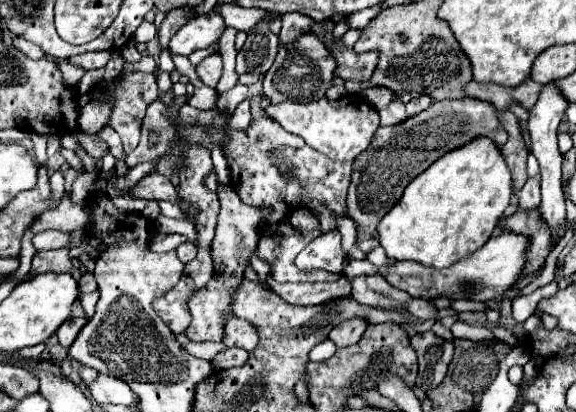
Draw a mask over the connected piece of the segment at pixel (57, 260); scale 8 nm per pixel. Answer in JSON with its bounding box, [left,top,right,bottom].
[31,250,79,278]

